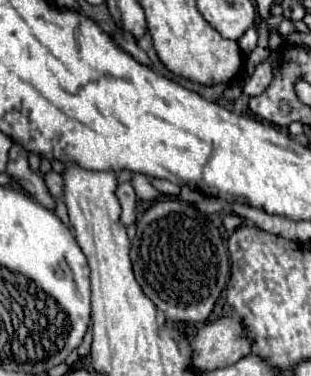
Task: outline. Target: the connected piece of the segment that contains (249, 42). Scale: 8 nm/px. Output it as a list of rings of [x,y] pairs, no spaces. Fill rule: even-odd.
[[[252,26],[248,32],[244,32],[244,36],[242,36],[238,42],[240,42],[242,50],[244,50],[246,54],[250,54],[250,52],[256,48],[256,42],[258,42],[258,30]]]

